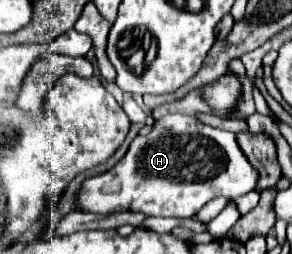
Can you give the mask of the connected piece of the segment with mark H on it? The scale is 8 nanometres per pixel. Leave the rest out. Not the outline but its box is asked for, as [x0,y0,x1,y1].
[75,116,259,218]

